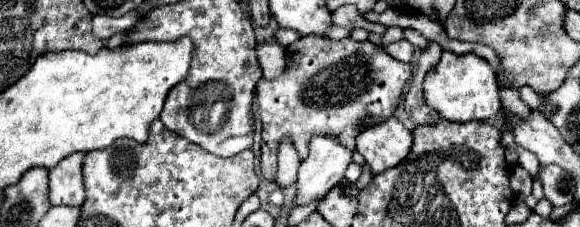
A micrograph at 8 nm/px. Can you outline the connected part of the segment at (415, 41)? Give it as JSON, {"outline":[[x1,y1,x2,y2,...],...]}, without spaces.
{"outline":[[411,28,403,30,403,34,405,34,405,40,409,40,409,42,411,42,415,48,419,48,419,50,425,50,425,48,429,46,429,40,427,40,425,36,421,36,419,32,411,30]]}

